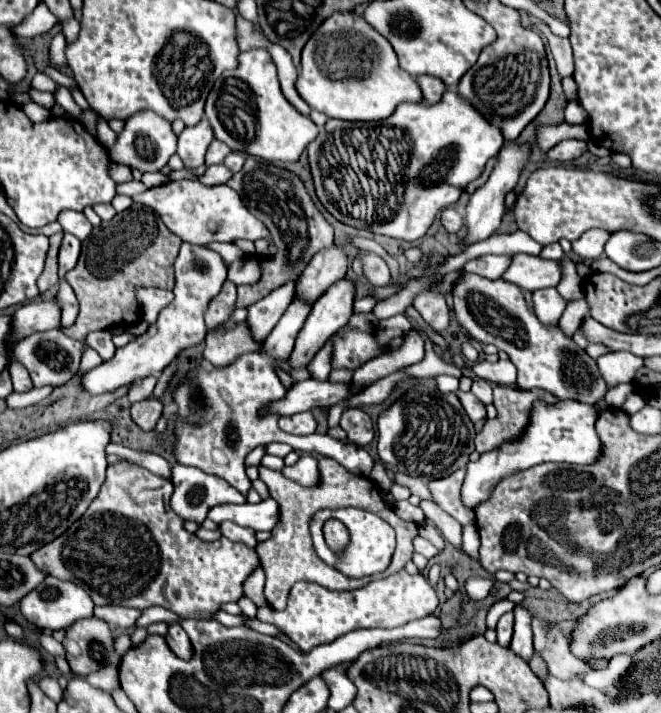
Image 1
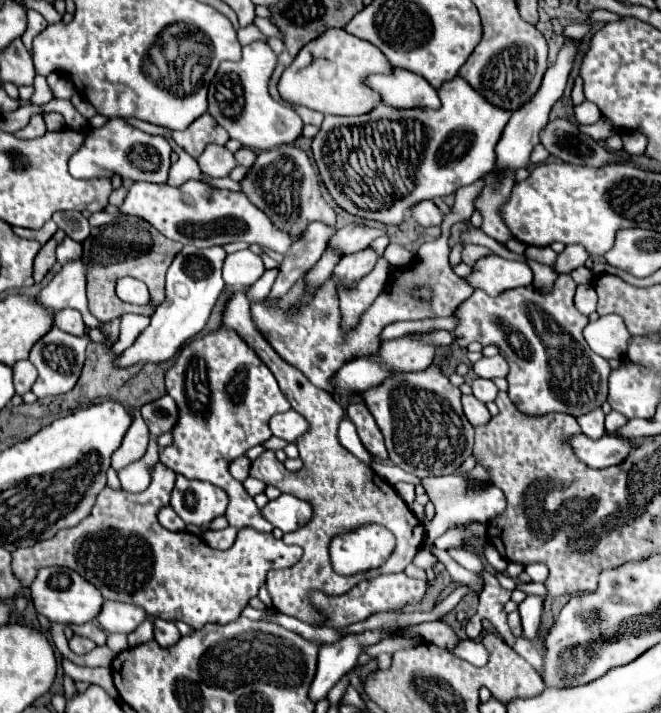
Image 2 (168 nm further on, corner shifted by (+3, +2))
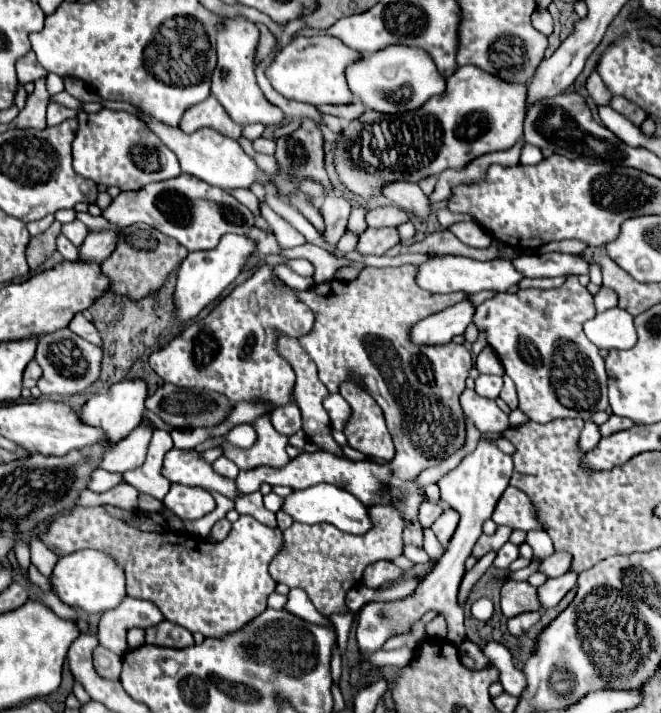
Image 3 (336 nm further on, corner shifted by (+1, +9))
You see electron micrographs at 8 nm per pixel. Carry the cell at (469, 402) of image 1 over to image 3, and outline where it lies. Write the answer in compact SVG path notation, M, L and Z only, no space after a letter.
M464 389L460 395L460 405L480 433L500 433L510 425L508 415L496 405L494 399L486 399L472 389Z

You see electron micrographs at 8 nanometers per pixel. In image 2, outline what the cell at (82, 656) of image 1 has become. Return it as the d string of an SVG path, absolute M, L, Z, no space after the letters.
M72 636L72 640L68 642L70 644L70 650L74 652L74 654L88 654L90 650L94 650L96 648L96 644L92 642L92 640L88 640L88 638L84 638L84 636Z

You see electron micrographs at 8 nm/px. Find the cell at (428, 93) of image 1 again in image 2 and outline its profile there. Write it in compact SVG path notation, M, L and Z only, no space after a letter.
M392 68L390 74L370 74L366 78L370 90L378 92L380 102L392 108L438 108L436 90L418 74Z

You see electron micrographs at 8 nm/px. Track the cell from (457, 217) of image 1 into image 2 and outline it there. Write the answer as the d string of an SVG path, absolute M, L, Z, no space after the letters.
M432 200L418 202L418 204L410 210L410 214L412 214L412 218L414 218L420 226L424 226L424 228L442 224L442 212L436 208L436 204L434 204Z

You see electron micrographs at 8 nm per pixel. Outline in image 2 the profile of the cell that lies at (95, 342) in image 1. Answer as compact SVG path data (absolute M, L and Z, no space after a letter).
M54 326L30 350L30 362L38 370L38 380L32 386L32 392L38 398L60 396L60 394L70 392L76 386L78 378L80 378L80 372L82 372L82 366L84 366L84 358L86 358L86 346L88 346L88 334L78 338L78 336L70 336L70 334L66 334L66 332L62 332L60 328Z

